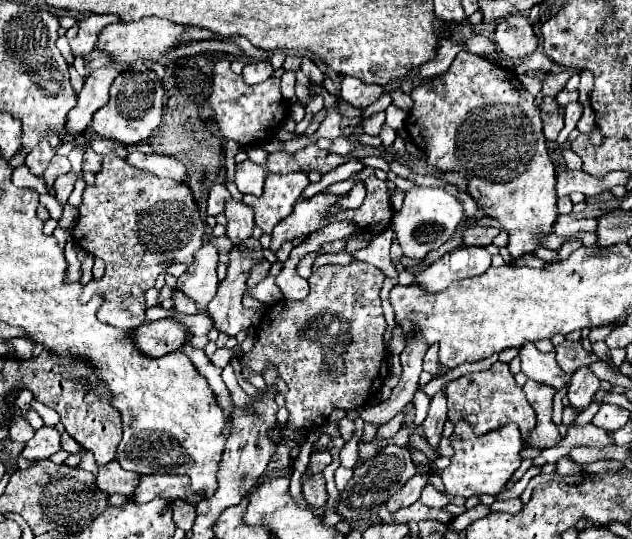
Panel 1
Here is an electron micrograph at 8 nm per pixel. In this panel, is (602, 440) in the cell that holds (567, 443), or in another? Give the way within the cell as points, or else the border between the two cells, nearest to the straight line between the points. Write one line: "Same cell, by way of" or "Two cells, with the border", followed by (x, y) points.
Same cell, by way of (586, 437)

